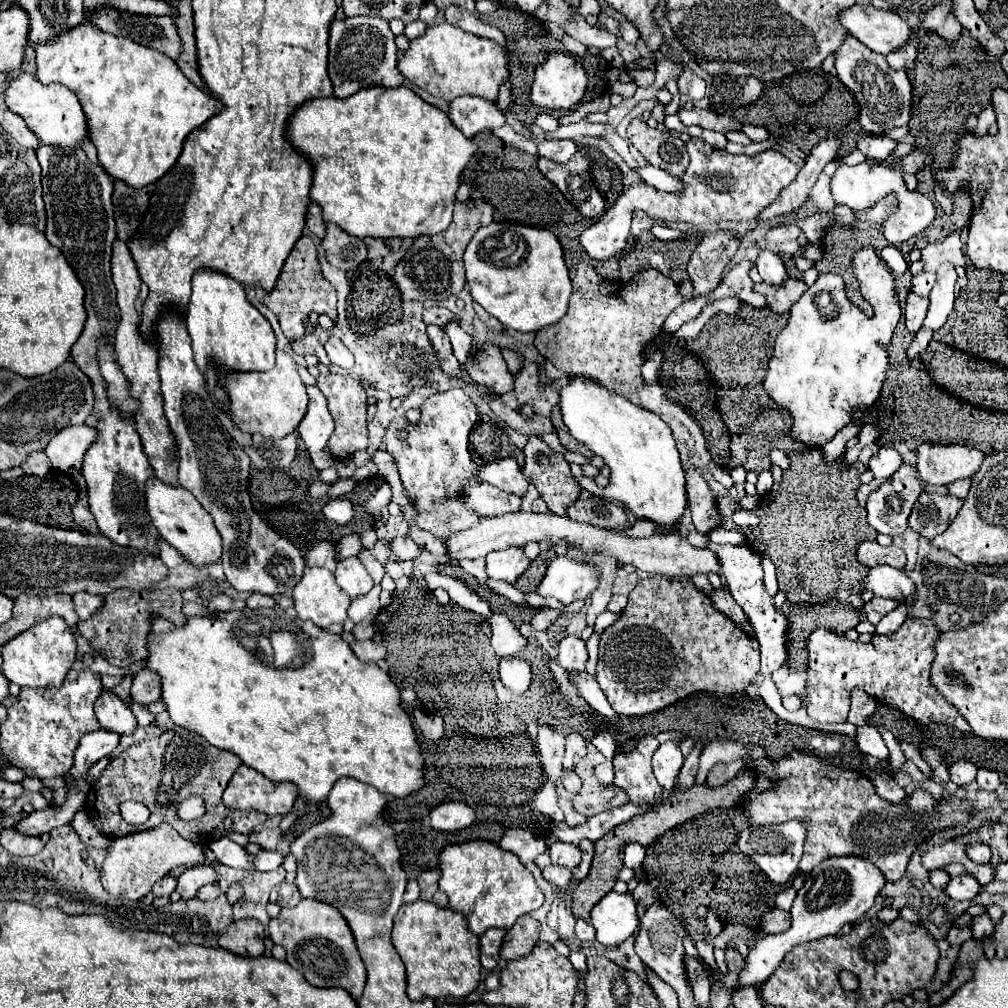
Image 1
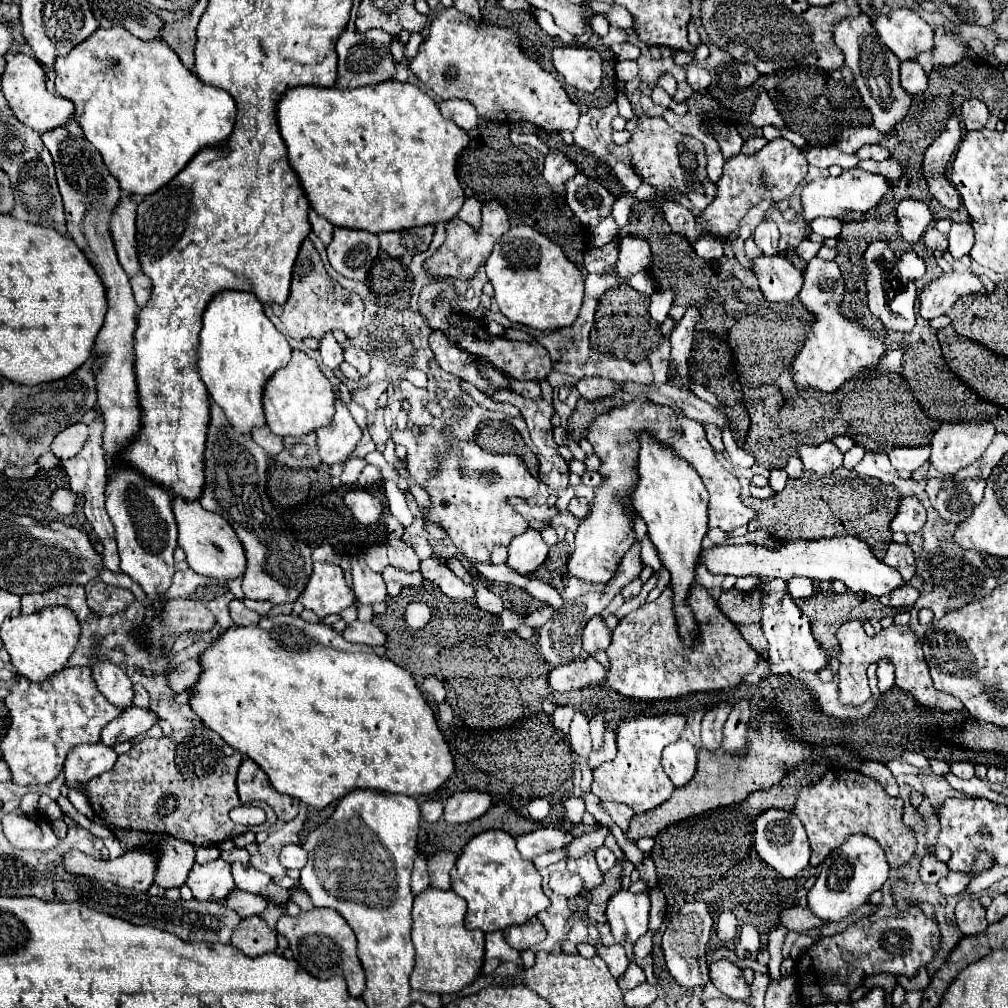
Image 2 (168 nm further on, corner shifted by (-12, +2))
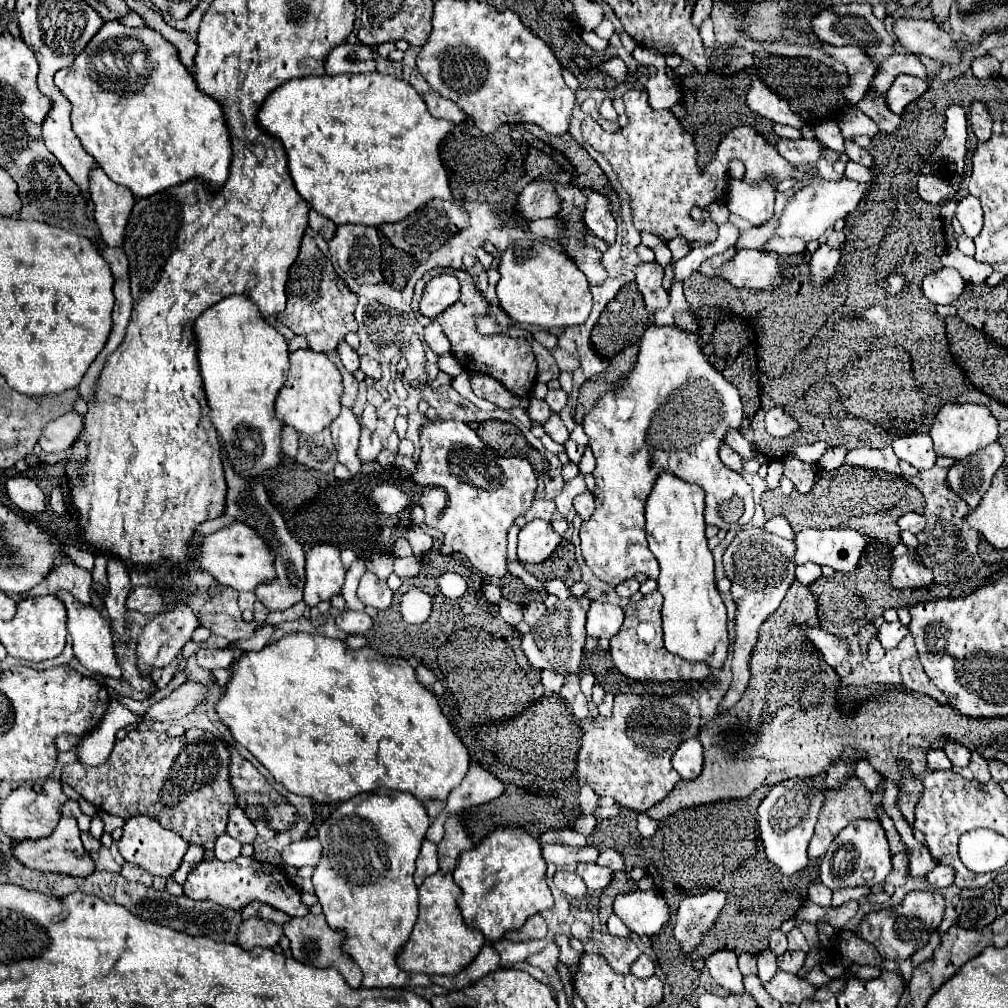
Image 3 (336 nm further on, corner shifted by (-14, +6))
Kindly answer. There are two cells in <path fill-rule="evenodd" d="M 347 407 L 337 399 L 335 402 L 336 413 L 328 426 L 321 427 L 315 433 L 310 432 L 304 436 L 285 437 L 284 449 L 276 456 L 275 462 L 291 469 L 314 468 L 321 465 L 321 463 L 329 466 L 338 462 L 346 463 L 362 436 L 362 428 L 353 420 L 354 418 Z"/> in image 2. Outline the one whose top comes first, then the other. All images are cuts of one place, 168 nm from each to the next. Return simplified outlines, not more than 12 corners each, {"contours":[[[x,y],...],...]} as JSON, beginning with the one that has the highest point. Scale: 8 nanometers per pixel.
{"contours":[[[339,399],[328,426],[315,431],[322,463],[348,461],[362,432]],[[316,435],[285,437],[274,460],[291,469],[321,465]]]}

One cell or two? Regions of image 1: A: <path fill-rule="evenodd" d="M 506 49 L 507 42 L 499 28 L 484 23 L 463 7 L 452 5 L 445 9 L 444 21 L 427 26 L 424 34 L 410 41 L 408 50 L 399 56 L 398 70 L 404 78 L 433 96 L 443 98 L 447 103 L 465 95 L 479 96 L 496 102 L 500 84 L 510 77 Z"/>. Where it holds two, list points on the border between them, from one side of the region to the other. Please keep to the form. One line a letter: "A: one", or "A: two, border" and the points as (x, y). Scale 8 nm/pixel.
A: two, border (444, 21), (446, 20), (452, 25), (479, 37), (491, 39), (505, 49)

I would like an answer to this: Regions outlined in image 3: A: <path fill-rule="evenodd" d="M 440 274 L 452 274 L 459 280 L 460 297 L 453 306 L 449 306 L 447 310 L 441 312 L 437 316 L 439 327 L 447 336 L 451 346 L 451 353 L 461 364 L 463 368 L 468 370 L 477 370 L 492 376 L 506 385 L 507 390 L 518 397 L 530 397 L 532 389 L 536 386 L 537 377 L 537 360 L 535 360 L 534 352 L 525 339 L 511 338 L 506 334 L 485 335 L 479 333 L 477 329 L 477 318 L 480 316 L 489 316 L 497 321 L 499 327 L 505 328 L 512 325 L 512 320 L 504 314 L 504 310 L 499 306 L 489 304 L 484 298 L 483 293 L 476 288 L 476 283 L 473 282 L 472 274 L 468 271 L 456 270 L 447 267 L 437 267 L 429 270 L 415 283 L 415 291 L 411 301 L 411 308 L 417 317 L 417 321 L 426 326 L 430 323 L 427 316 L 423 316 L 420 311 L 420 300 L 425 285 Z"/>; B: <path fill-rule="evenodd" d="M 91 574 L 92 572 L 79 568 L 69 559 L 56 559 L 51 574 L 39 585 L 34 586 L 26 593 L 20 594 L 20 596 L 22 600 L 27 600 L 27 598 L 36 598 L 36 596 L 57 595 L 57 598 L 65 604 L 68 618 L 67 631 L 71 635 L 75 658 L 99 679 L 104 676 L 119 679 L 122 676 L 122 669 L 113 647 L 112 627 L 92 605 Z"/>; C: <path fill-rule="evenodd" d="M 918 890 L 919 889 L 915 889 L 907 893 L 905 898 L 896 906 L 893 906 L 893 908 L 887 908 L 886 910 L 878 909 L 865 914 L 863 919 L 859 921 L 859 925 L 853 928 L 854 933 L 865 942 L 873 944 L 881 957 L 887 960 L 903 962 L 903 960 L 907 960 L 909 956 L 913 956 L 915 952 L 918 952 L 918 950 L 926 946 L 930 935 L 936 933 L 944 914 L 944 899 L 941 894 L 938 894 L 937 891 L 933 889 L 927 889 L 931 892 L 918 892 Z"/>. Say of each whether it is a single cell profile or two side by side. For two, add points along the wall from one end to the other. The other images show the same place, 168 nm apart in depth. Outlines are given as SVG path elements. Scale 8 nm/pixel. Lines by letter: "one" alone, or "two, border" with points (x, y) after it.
A: one
B: two, border (57, 595), (64, 590), (77, 601), (91, 605)
C: one

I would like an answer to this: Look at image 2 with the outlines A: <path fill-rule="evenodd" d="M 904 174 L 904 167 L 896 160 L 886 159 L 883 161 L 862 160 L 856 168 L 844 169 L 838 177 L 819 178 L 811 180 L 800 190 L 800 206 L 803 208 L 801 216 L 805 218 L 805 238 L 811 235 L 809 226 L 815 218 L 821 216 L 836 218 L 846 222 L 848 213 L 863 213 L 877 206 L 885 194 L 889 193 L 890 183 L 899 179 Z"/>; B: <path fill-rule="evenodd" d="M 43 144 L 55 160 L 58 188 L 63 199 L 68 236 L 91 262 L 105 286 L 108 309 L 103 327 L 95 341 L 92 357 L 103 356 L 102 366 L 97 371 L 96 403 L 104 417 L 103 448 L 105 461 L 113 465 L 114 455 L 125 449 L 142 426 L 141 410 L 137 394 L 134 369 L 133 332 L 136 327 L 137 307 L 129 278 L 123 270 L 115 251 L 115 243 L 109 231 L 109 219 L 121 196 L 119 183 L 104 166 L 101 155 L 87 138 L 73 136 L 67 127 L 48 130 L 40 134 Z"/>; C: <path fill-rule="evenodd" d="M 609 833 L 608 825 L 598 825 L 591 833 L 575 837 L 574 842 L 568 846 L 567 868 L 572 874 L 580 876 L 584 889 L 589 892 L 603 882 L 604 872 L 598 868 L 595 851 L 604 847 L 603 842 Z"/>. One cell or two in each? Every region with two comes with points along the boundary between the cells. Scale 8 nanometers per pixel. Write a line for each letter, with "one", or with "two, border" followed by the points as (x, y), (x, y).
A: two, border (858, 167), (870, 173), (882, 175), (891, 181)
B: one
C: two, border (594, 853), (590, 852), (579, 857), (567, 859)

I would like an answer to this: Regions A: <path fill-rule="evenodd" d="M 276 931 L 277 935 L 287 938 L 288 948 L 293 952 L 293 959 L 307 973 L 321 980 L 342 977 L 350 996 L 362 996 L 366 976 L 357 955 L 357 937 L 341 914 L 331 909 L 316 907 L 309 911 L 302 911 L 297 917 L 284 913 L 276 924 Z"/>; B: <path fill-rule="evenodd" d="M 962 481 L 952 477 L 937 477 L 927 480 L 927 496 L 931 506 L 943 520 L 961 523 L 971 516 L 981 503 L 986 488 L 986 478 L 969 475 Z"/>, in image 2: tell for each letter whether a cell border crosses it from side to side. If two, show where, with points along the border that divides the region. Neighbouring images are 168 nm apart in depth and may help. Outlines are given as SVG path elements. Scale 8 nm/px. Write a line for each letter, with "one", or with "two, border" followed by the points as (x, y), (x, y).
A: one
B: one

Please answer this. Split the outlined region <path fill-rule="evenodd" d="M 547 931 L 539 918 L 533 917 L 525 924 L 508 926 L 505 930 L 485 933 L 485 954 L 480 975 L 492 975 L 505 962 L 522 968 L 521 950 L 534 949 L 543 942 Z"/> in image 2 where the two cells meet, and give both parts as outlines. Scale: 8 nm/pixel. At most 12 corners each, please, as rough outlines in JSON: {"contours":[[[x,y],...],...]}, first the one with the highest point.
{"contours":[[[537,917],[502,931],[517,951],[534,949],[547,937]],[[503,931],[485,933],[480,975],[492,975],[505,962],[522,968],[520,951]]]}

